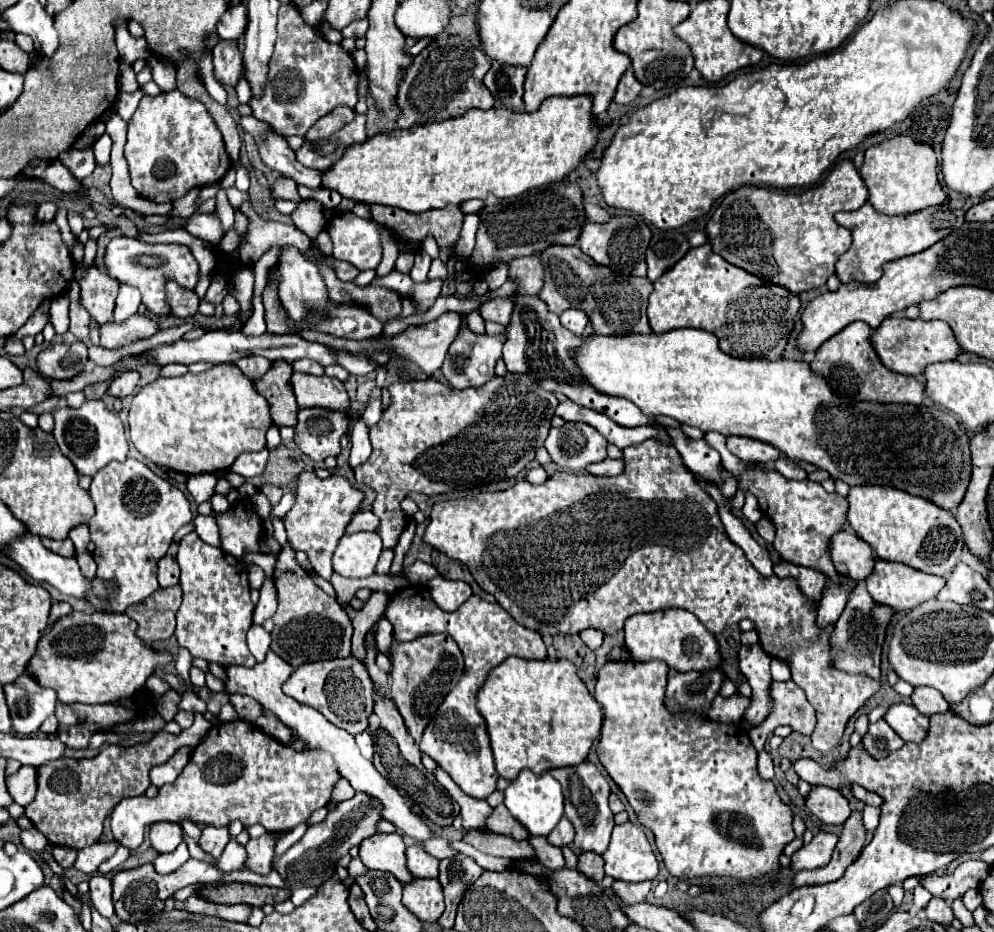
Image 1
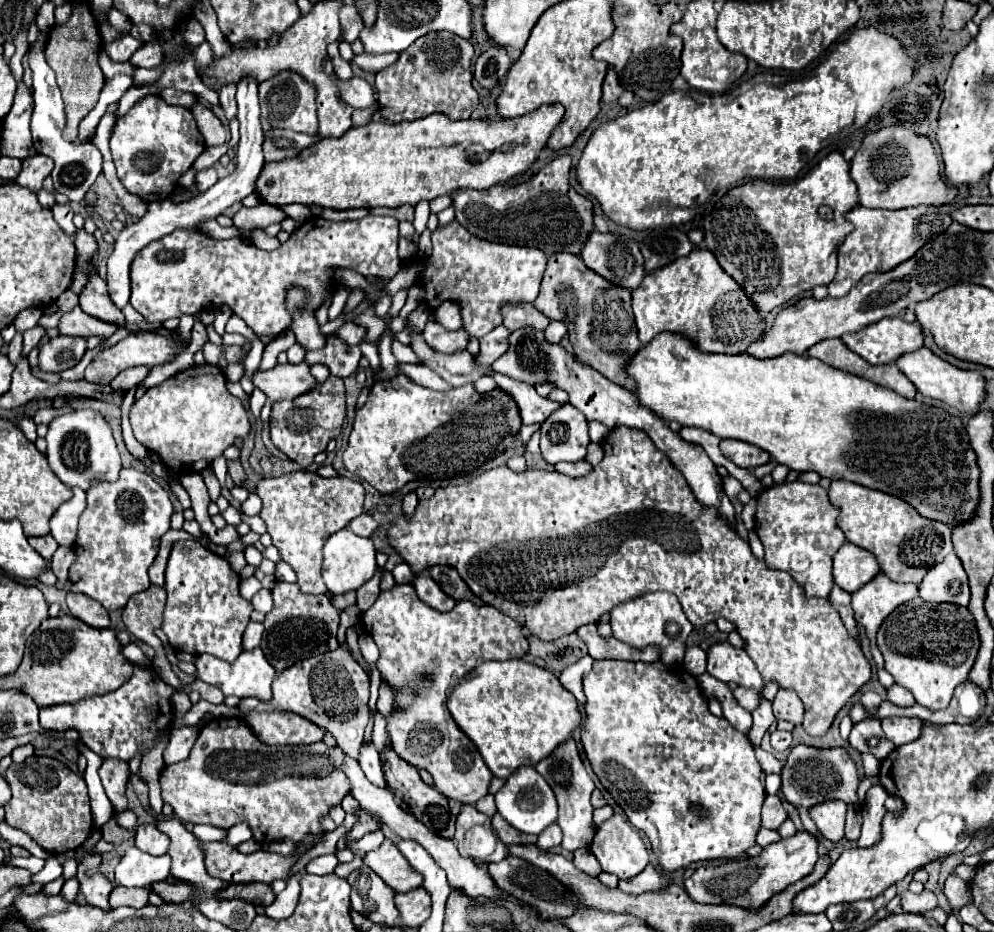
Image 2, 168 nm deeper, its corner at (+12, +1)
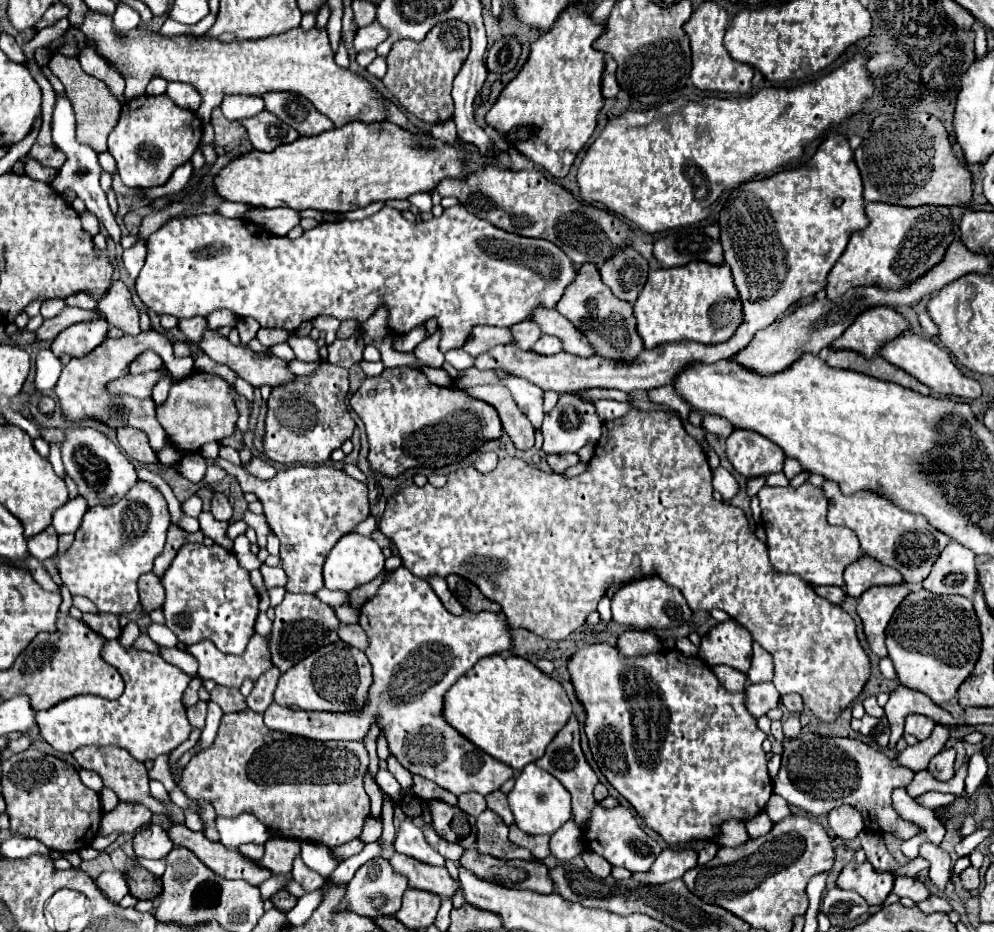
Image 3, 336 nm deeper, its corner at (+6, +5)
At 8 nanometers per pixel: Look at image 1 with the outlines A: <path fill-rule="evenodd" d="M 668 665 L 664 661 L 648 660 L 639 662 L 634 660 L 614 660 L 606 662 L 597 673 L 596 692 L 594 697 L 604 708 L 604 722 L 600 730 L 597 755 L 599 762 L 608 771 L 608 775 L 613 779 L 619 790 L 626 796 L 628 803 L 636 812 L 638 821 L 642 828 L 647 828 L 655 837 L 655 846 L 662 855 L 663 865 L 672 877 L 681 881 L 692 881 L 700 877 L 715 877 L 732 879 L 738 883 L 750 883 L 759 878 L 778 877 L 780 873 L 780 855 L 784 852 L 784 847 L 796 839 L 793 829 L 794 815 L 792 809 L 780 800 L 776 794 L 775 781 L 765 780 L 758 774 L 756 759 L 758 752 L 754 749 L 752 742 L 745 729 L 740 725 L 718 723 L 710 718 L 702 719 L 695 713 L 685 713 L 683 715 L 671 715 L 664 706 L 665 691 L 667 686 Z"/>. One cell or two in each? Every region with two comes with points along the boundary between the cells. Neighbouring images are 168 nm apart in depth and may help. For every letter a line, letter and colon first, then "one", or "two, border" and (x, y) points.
A: one

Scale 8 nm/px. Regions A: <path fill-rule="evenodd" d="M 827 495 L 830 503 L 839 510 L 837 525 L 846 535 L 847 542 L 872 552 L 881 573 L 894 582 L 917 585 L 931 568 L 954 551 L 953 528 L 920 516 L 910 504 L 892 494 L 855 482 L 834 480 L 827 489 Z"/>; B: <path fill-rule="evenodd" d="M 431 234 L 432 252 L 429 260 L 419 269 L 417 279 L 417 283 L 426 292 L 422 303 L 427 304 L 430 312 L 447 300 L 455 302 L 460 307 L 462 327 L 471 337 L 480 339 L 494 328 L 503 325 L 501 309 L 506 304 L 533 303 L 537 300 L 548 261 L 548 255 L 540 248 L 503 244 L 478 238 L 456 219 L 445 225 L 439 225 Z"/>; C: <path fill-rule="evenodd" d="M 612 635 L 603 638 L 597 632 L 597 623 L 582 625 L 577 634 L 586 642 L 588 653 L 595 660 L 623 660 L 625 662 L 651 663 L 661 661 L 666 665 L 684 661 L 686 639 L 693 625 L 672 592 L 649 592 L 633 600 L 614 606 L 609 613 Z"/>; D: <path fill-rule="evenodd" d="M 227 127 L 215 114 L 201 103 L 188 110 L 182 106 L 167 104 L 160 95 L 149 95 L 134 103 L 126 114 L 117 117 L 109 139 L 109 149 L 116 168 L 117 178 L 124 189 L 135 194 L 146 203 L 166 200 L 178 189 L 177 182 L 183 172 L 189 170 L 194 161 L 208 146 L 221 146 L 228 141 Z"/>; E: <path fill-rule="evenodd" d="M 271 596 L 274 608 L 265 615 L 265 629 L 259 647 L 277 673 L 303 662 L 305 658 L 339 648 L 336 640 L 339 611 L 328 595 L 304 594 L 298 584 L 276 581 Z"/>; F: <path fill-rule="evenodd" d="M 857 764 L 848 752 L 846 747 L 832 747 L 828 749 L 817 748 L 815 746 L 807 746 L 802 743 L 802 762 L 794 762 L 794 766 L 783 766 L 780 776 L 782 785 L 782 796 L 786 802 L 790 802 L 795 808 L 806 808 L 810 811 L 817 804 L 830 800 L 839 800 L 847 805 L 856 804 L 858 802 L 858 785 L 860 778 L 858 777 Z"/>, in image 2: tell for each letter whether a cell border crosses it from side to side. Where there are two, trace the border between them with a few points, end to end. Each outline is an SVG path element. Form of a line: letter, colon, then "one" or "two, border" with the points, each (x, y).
A: one
B: one
C: two, border (612, 635), (638, 649), (655, 646), (660, 652), (659, 660)
D: two, border (191, 110), (196, 127), (201, 133), (205, 146)
E: one
F: one

